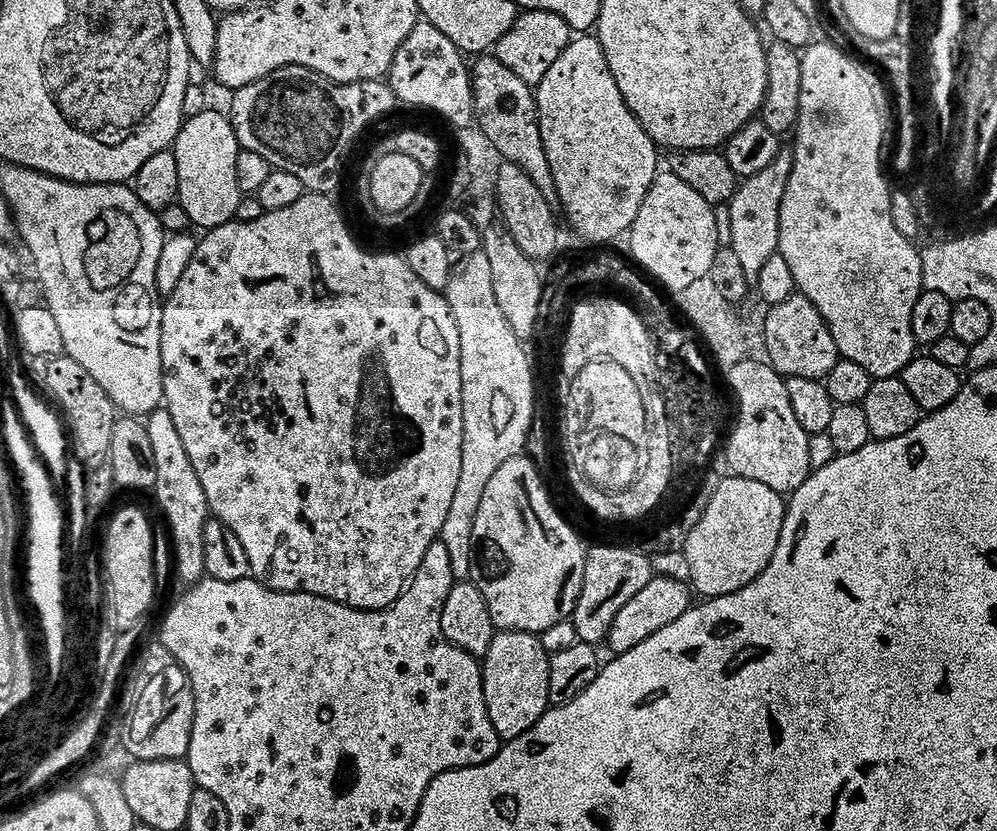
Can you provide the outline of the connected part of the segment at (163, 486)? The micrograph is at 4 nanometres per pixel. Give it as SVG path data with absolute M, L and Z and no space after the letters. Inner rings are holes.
M157 410L147 417L150 443L154 445L154 462L158 466L158 482L154 489L156 500L168 511L168 520L172 523L172 536L176 543L174 560L184 560L184 572L202 572L200 556L196 556L196 548L204 540L196 540L196 536L184 536L184 528L204 528L210 519L208 499L202 490L202 482L198 482L198 474L190 462L190 454L186 454L186 446L182 446L182 437L178 435L178 426L174 426L174 418L167 410Z

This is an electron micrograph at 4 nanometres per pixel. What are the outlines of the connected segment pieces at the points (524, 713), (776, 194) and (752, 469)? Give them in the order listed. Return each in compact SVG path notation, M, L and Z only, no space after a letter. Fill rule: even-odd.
M497 631L489 652L482 659L484 673L484 693L486 694L486 710L490 714L490 722L494 722L494 730L501 741L518 739L526 730L533 728L550 707L550 654L544 648L543 639L530 632Z
M781 150L778 158L766 166L759 174L747 177L737 187L727 205L728 222L726 232L732 235L730 247L738 254L742 270L746 270L749 282L755 282L762 268L769 262L772 255L780 250L780 215L782 214L782 198L786 198L786 186L792 173L792 153Z
M743 360L726 372L728 384L740 403L736 408L736 425L733 426L732 437L728 440L728 464L732 467L731 475L762 482L762 486L770 486L770 490L781 494L791 494L798 491L813 473L808 440L810 433L798 422L794 397L788 390L785 377L774 371L771 364L760 360Z

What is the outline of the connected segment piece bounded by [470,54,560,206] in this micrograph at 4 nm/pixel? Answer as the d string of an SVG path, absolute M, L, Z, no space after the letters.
M481 55L475 62L477 62L476 65L474 63L471 65L470 75L474 116L478 121L478 127L485 132L487 138L490 138L507 163L522 169L530 178L530 182L534 182L534 186L538 186L538 190L542 190L542 198L546 198L546 202L550 202L553 206L559 205L558 186L554 182L554 174L550 170L550 162L546 158L546 150L540 133L540 119L536 113L536 93L533 85L522 82L522 78L518 78L518 74L514 74L514 70L502 66L502 62L496 59L495 55Z

